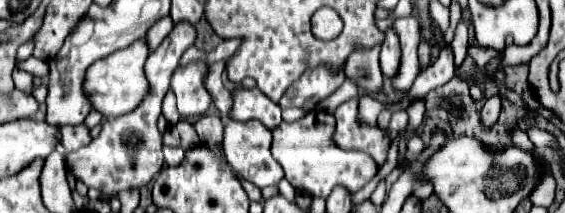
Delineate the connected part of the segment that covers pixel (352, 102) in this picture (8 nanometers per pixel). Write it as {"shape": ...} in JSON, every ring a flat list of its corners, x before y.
{"shape":[[349,99,337,107,333,113,337,119,337,131,335,131,335,143,341,149,359,149,367,151,375,163,383,165,389,149,389,135,369,123,363,123,359,119,359,99]]}

